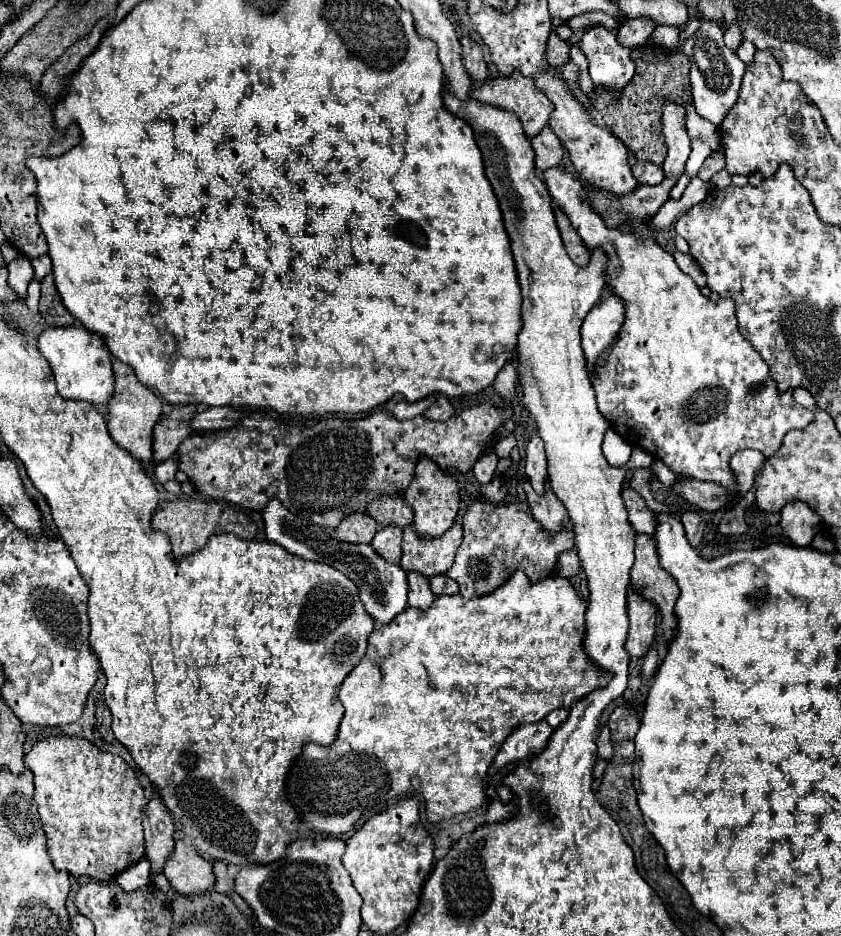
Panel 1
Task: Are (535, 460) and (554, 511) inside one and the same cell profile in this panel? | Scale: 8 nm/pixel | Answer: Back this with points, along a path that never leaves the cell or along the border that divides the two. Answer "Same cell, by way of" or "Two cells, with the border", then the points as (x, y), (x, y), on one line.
Two cells, with the border (526, 479), (529, 480), (529, 482), (532, 484), (532, 487), (534, 488), (534, 491), (538, 492), (538, 495), (545, 495), (545, 484), (548, 481)

